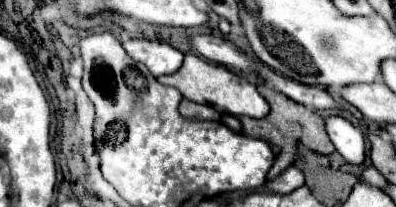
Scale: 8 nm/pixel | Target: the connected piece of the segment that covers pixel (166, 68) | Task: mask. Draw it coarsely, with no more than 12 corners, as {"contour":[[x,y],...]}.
{"contour":[[161,40],[123,48],[155,78],[177,72],[183,54]]}

